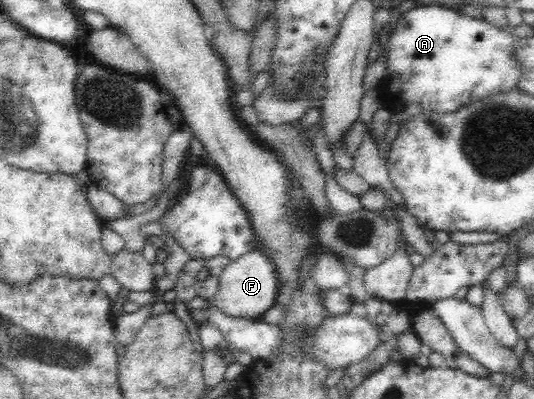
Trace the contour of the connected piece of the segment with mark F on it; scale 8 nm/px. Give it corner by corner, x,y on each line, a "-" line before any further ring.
254,248
247,254
232,259
228,267
219,274
218,279
220,282
218,292
213,298
214,304
230,316
259,320
269,308
275,306
278,277
271,260
260,248

